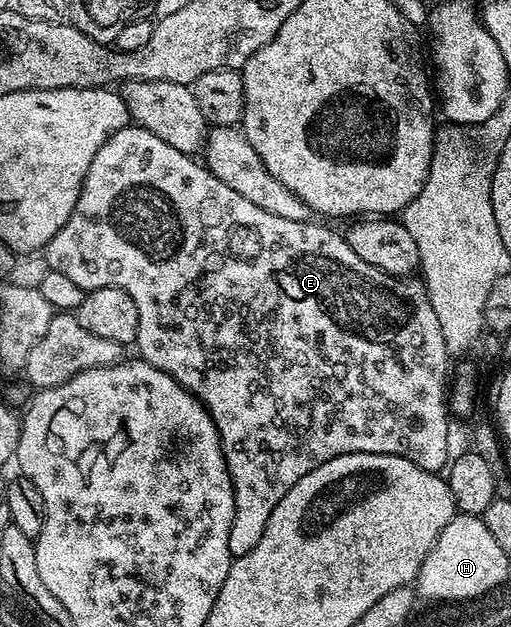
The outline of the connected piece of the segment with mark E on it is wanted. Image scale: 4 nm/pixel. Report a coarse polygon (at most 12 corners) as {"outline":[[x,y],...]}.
{"outline":[[130,124],[51,243],[208,408],[234,558],[444,471],[430,291]]}

